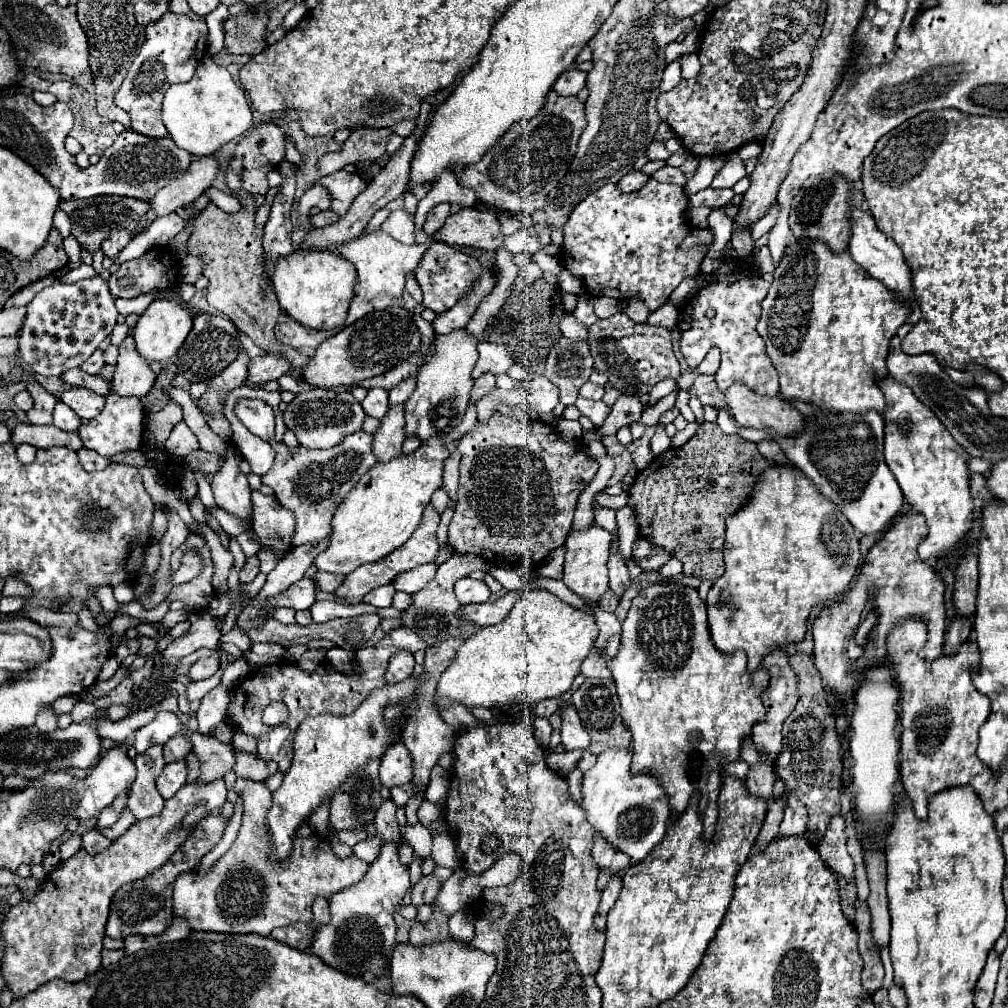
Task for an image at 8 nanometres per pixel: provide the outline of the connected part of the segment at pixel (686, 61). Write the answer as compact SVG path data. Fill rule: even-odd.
M695 53L693 55L683 55L679 61L681 61L681 77L683 79L691 79L693 75L697 75L699 59L697 59Z

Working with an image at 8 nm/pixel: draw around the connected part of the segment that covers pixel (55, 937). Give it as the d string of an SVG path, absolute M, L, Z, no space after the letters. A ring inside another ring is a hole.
M215 779L213 783L191 781L183 785L165 801L161 815L137 821L99 855L85 855L81 849L75 857L59 863L47 875L33 901L21 901L11 907L5 923L1 925L5 941L5 963L1 969L5 971L5 981L15 997L25 997L51 979L77 983L93 975L101 965L105 923L113 893L125 883L147 877L171 859L173 851L177 851L193 831L193 827L189 827L189 831L173 831L173 827L177 827L177 823L181 823L197 803L205 803L209 815L215 815L223 807L225 799L227 787L223 779Z

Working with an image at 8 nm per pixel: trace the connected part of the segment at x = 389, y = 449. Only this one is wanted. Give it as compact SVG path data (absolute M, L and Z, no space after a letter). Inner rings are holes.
M403 405L389 407L387 415L381 421L379 431L375 433L373 453L377 461L389 461L401 453L401 445L405 441L405 409Z

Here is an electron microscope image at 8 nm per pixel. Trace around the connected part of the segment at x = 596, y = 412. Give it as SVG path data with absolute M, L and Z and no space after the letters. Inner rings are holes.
M579 397L575 405L579 407L581 415L585 415L593 421L595 427L601 427L601 423L605 423L605 419L611 411L611 407L607 407L603 401L591 401L591 399L583 399L583 397Z

